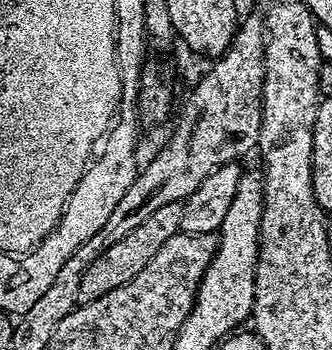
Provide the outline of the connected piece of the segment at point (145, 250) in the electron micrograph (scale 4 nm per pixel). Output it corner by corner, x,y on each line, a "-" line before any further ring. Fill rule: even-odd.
172,203
171,205
163,205
159,209
155,209
150,216
141,222
125,237
122,237
106,248
105,252
91,261
89,268
82,273
82,285
80,294
86,300
94,299
96,295
110,291
111,289
123,285
141,272
147,265
147,261
151,261
151,257
155,255
172,235
176,235
181,225
181,203

